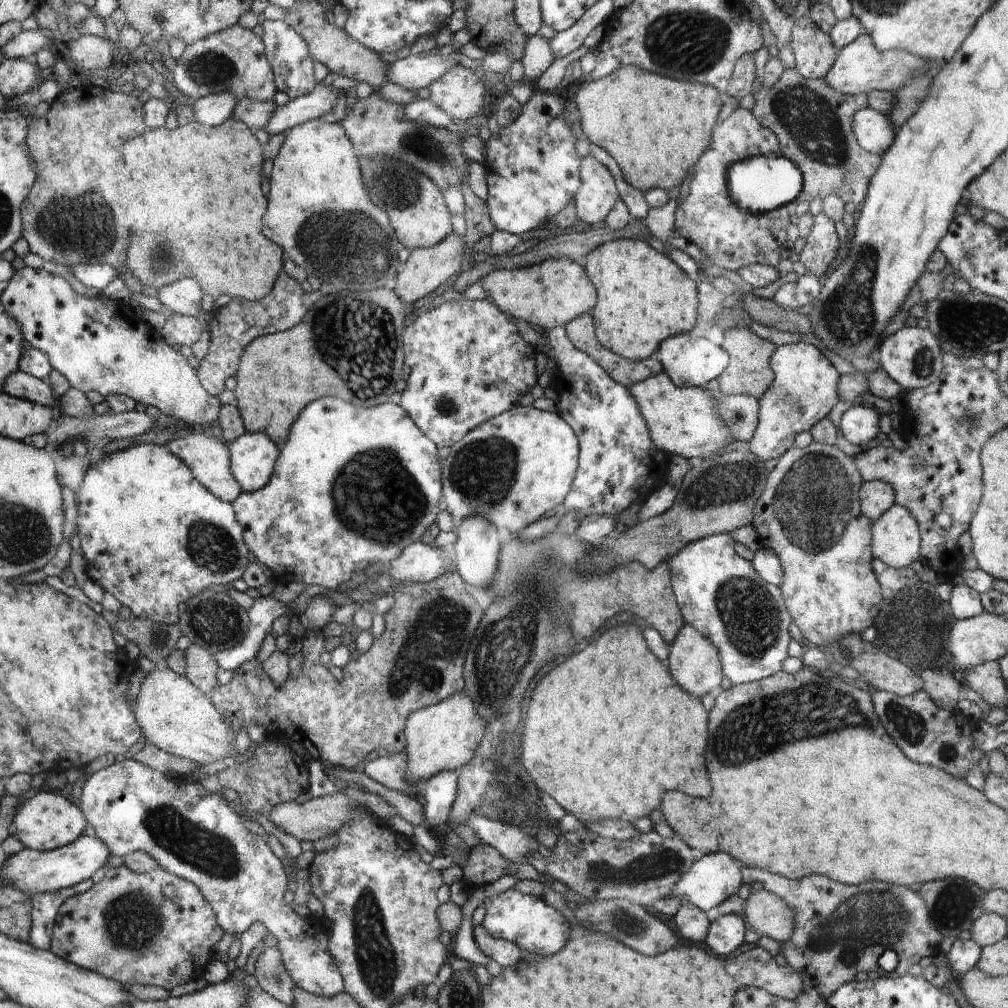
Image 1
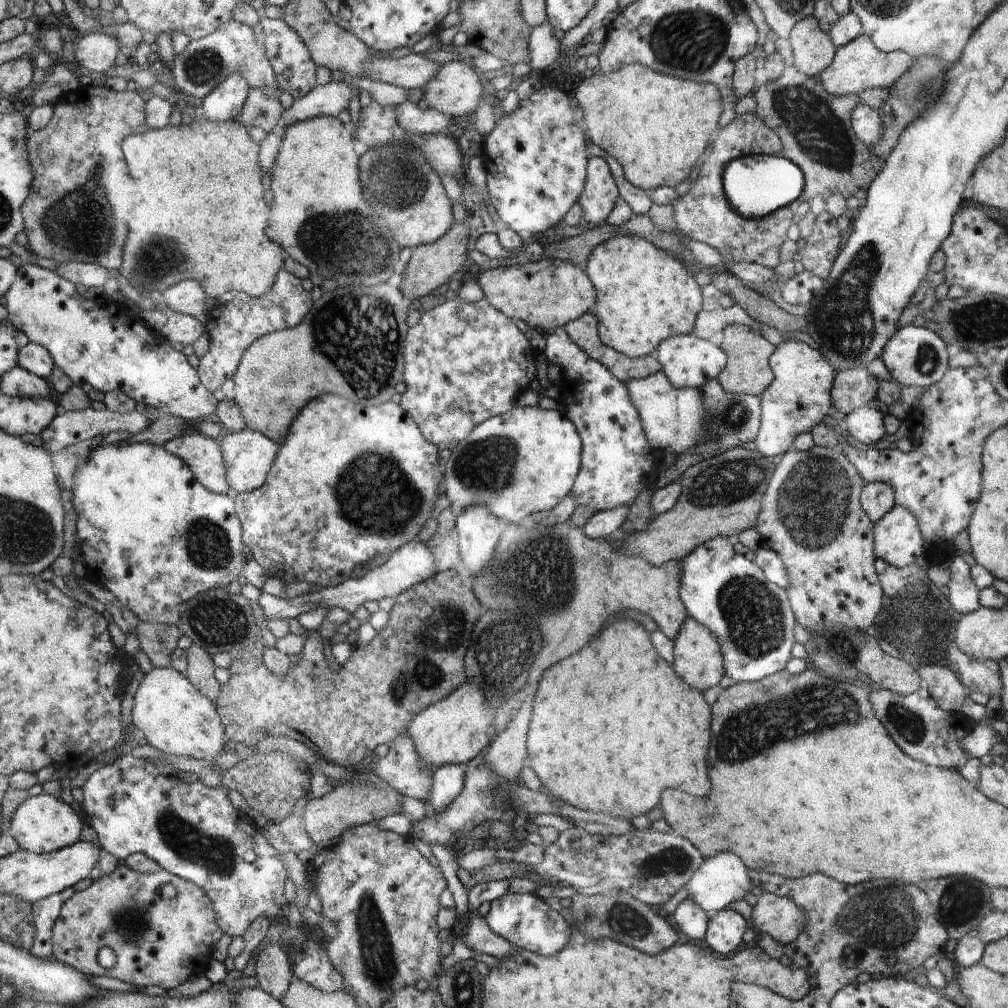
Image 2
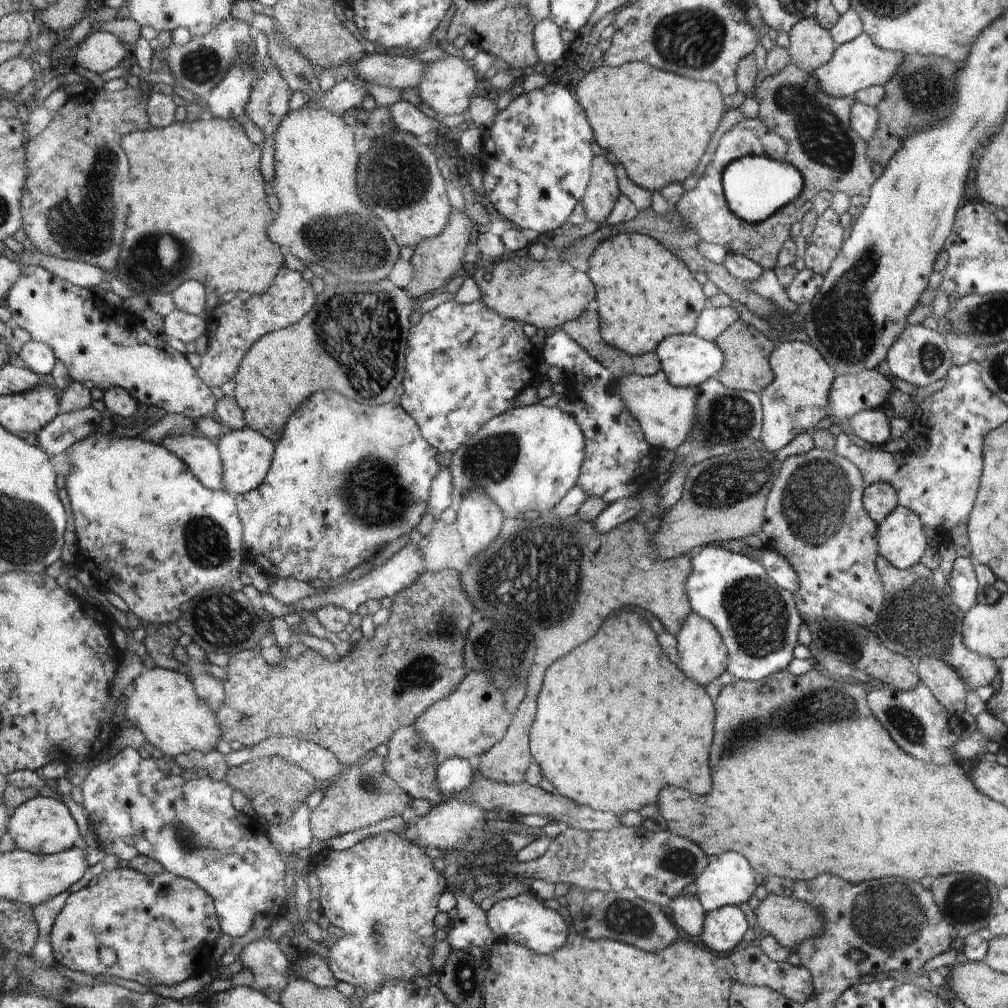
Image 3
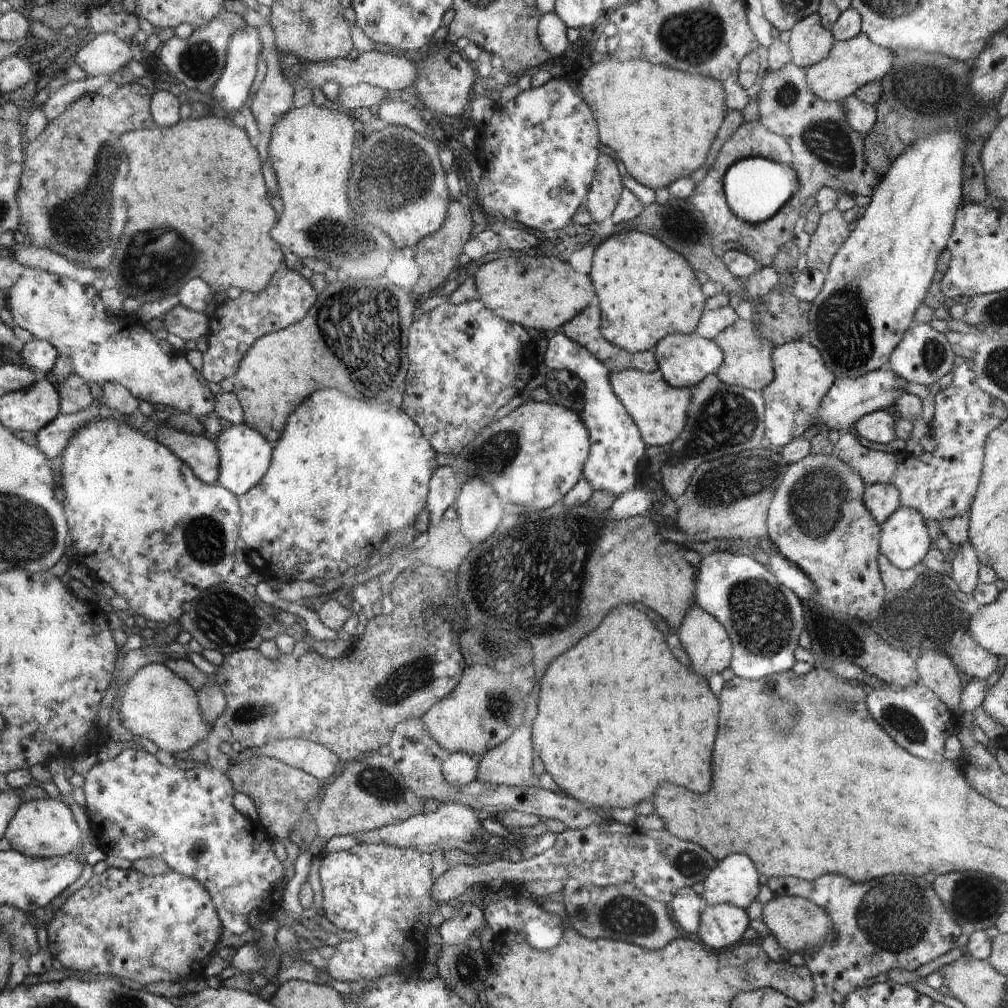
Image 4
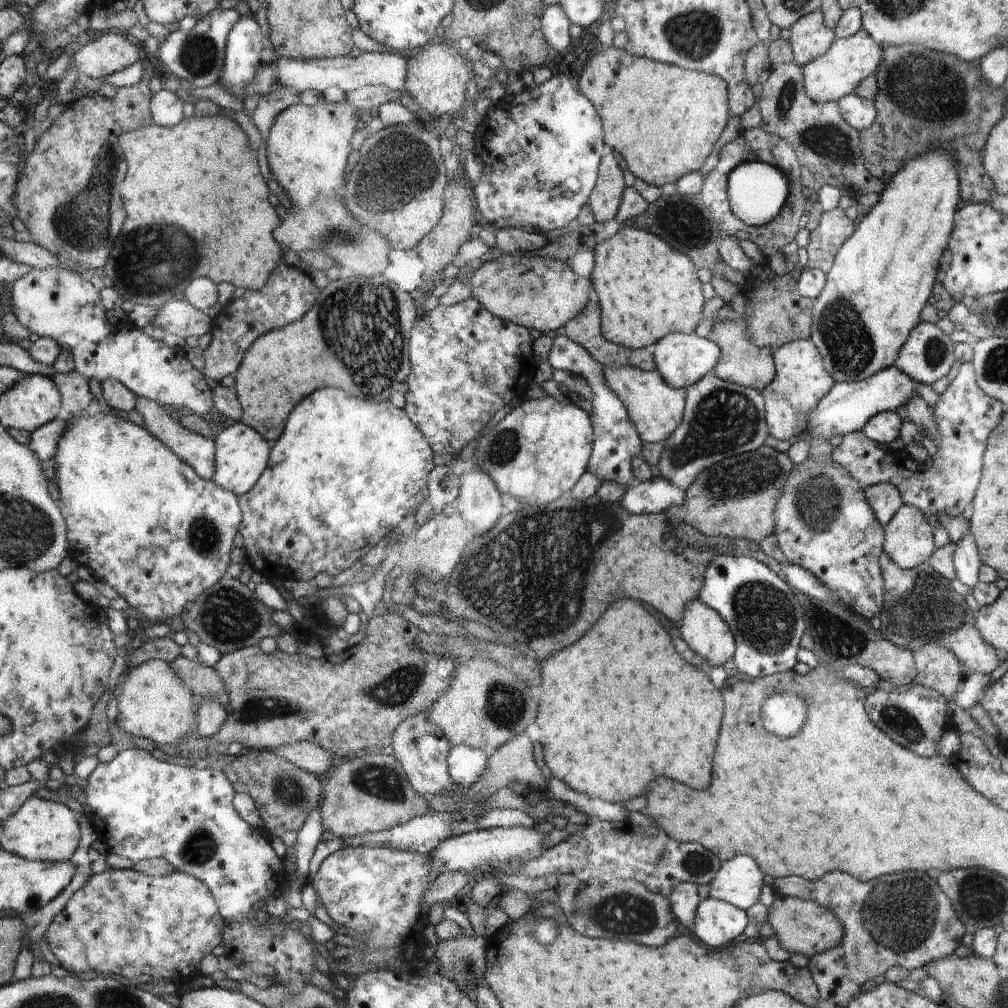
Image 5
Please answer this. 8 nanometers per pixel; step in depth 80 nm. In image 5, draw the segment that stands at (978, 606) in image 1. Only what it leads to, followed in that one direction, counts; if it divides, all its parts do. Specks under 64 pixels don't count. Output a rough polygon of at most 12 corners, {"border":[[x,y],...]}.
{"border":[[972,531],[955,545],[957,579],[973,589],[980,560]]}

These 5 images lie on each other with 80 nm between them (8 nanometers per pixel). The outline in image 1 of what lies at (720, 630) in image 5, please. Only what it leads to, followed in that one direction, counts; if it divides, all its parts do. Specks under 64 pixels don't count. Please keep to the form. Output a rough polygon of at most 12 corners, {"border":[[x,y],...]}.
{"border":[[687,622],[668,668],[692,696],[722,682],[719,651]]}

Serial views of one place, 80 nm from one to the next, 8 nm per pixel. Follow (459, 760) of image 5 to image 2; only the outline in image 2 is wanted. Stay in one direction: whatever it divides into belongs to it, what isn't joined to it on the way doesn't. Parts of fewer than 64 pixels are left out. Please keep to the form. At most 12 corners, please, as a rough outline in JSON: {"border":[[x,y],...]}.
{"border":[[465,764],[434,770],[432,812],[443,811],[465,787]]}

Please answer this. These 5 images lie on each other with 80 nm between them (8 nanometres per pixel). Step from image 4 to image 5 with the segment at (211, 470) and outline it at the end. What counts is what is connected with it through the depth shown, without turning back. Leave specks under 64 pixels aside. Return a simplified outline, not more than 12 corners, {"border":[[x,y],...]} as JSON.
{"border":[[137,397],[145,428],[201,477],[215,474],[215,440]]}

